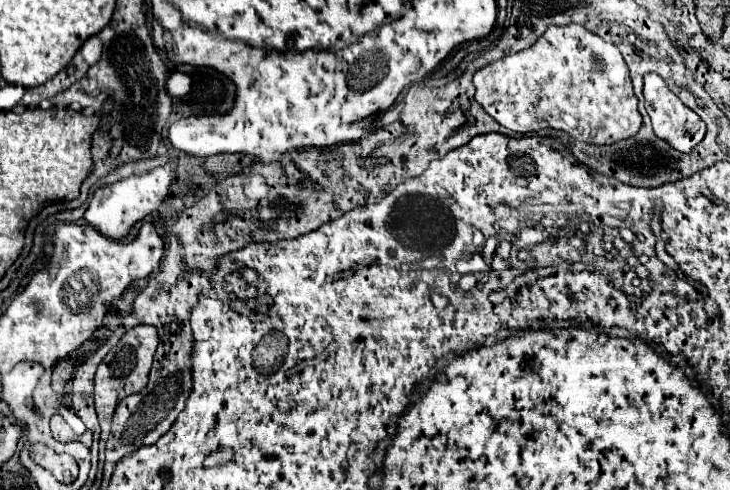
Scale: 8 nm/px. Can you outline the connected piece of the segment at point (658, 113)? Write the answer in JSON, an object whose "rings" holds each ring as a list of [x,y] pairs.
{"rings":[[[645,73],[645,89],[643,89],[643,95],[645,95],[645,107],[647,107],[647,113],[651,117],[655,135],[659,139],[667,141],[673,149],[677,149],[681,153],[693,151],[695,145],[705,135],[705,123],[699,119],[699,115],[695,111],[691,111],[689,107],[685,107],[683,101],[667,87],[667,83],[657,73]]]}

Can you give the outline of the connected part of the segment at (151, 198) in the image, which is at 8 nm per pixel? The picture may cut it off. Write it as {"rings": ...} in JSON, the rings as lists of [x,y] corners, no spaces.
{"rings":[[[157,167],[145,175],[133,175],[129,179],[123,179],[111,187],[97,189],[93,193],[93,199],[85,211],[85,221],[93,225],[97,231],[101,231],[109,239],[123,239],[127,237],[129,229],[141,221],[143,217],[151,215],[159,209],[159,205],[169,195],[169,187],[173,183],[173,173],[169,167]]]}

